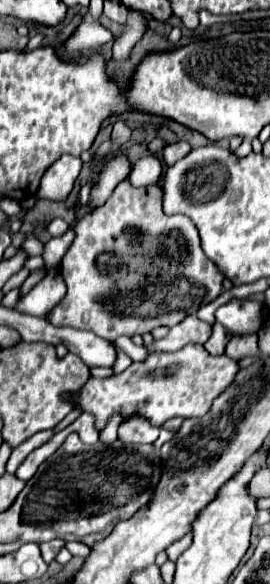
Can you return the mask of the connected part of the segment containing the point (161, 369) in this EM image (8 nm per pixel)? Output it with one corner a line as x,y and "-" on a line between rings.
190,343
172,353
152,353
148,359
132,363
126,371
110,379
90,379
76,395
76,401
78,409
96,415
98,429
102,429
106,419
116,411
122,411
124,417
138,413
150,419
154,427
162,427
174,417
204,417
210,411
212,401
234,383
238,369
234,359
210,355
204,345

